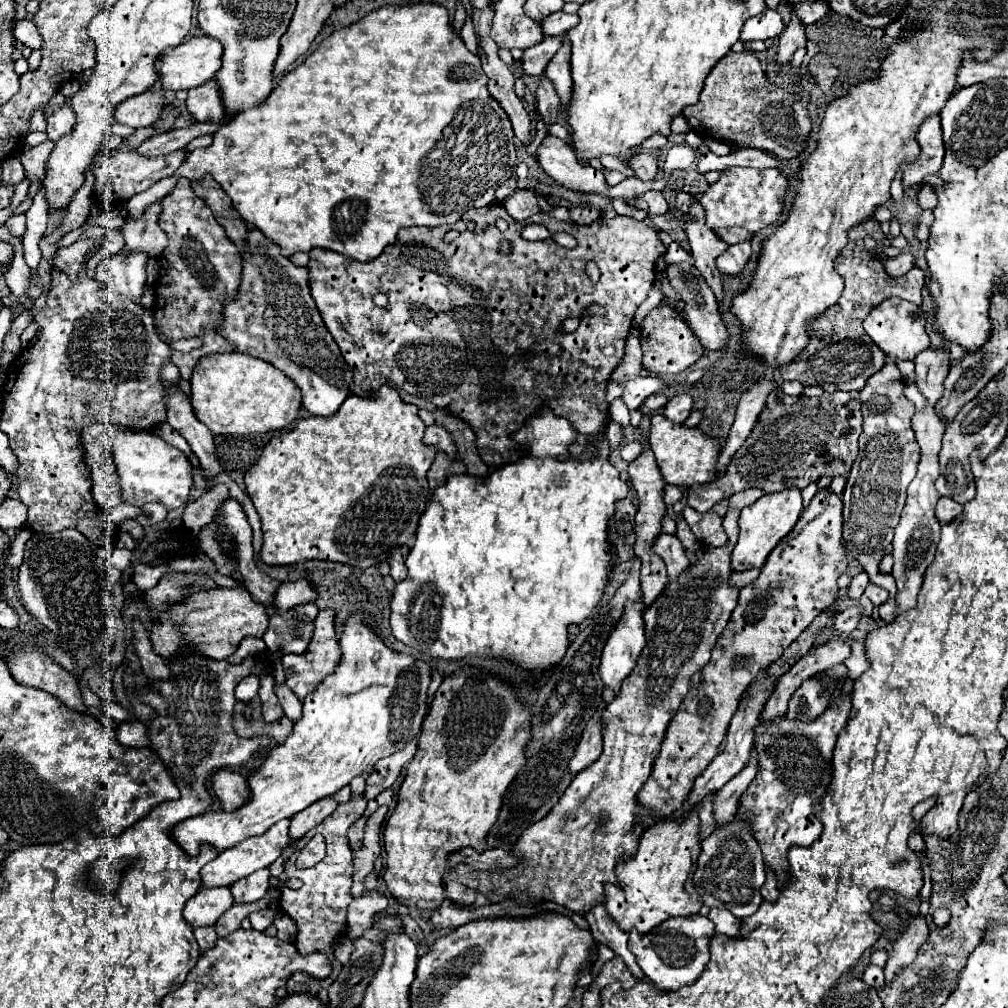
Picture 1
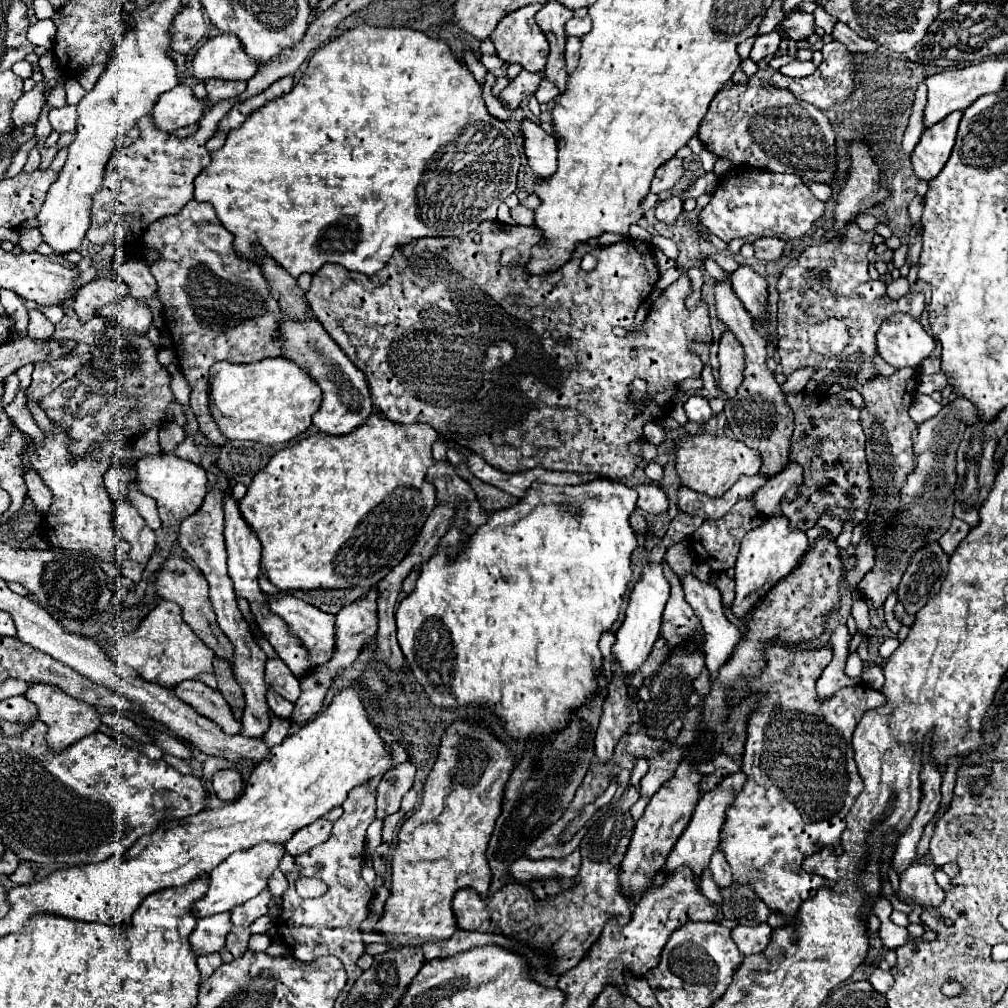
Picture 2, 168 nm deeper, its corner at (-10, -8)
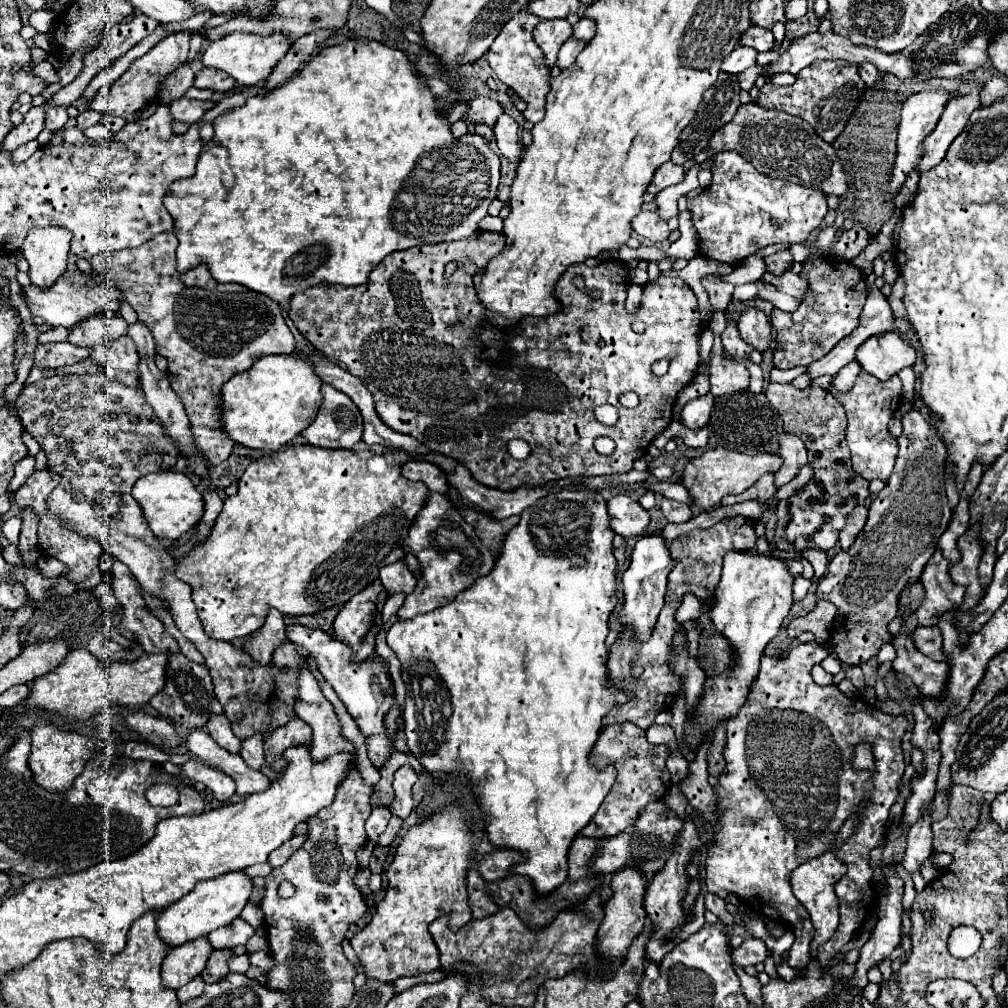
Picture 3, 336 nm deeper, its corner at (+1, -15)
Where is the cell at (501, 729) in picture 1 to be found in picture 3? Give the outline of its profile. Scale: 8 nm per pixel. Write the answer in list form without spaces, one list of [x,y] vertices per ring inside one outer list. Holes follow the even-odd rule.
[[[452,806],[450,810],[434,814],[426,822],[410,828],[386,872],[386,896],[378,902],[370,924],[350,940],[366,978],[392,984],[396,978],[440,968],[440,954],[436,952],[436,944],[432,944],[428,926],[444,914],[450,916],[448,926],[452,932],[472,920],[466,892],[470,850],[472,832],[468,828],[468,814],[460,806]]]

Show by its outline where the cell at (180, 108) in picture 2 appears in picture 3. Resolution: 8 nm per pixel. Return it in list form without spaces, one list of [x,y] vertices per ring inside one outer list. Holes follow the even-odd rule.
[[[184,96],[184,98],[172,100],[170,114],[174,116],[174,120],[186,122],[186,124],[194,124],[214,106],[216,106],[214,100],[190,100],[190,98]]]

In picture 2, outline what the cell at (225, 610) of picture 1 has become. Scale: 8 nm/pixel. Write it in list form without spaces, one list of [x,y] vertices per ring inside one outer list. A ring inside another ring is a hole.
[[[161,601],[133,633],[115,641],[109,649],[109,657],[121,665],[129,665],[145,681],[157,681],[163,687],[177,685],[185,679],[197,679],[203,673],[213,673],[215,661],[215,653],[193,633],[183,621],[181,607],[171,601]]]

